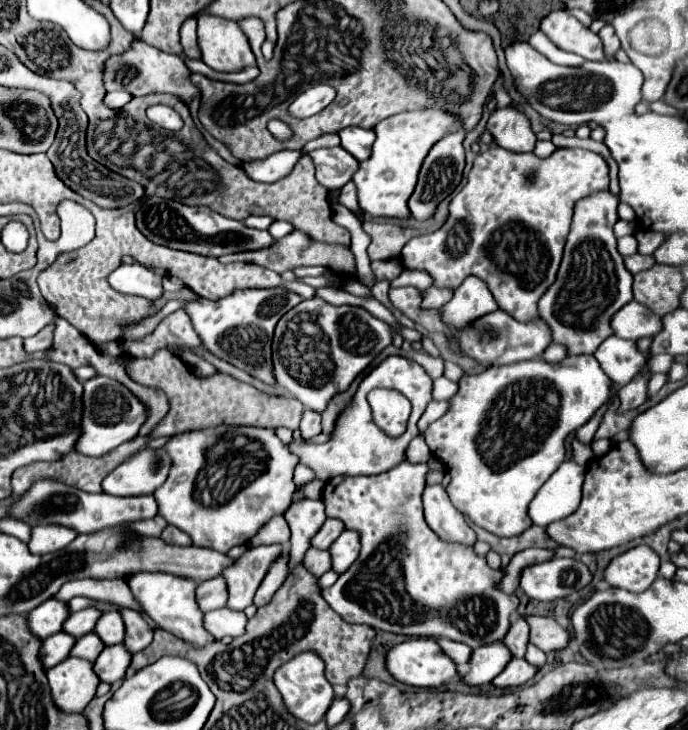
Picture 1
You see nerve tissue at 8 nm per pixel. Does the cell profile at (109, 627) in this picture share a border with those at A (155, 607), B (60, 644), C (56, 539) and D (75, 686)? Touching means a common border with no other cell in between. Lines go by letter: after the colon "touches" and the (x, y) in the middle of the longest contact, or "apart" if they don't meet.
A: apart
B: apart
C: apart
D: apart

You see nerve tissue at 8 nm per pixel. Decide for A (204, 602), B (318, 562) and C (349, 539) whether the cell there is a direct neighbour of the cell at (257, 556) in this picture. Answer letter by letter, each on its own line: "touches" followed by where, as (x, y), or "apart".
A: touches (227, 588)
B: apart
C: apart

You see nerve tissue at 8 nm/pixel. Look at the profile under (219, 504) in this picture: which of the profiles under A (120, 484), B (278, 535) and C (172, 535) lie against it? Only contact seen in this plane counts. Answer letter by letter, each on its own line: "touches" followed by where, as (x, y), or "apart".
A: touches (168, 471)
B: touches (263, 527)
C: touches (182, 532)

